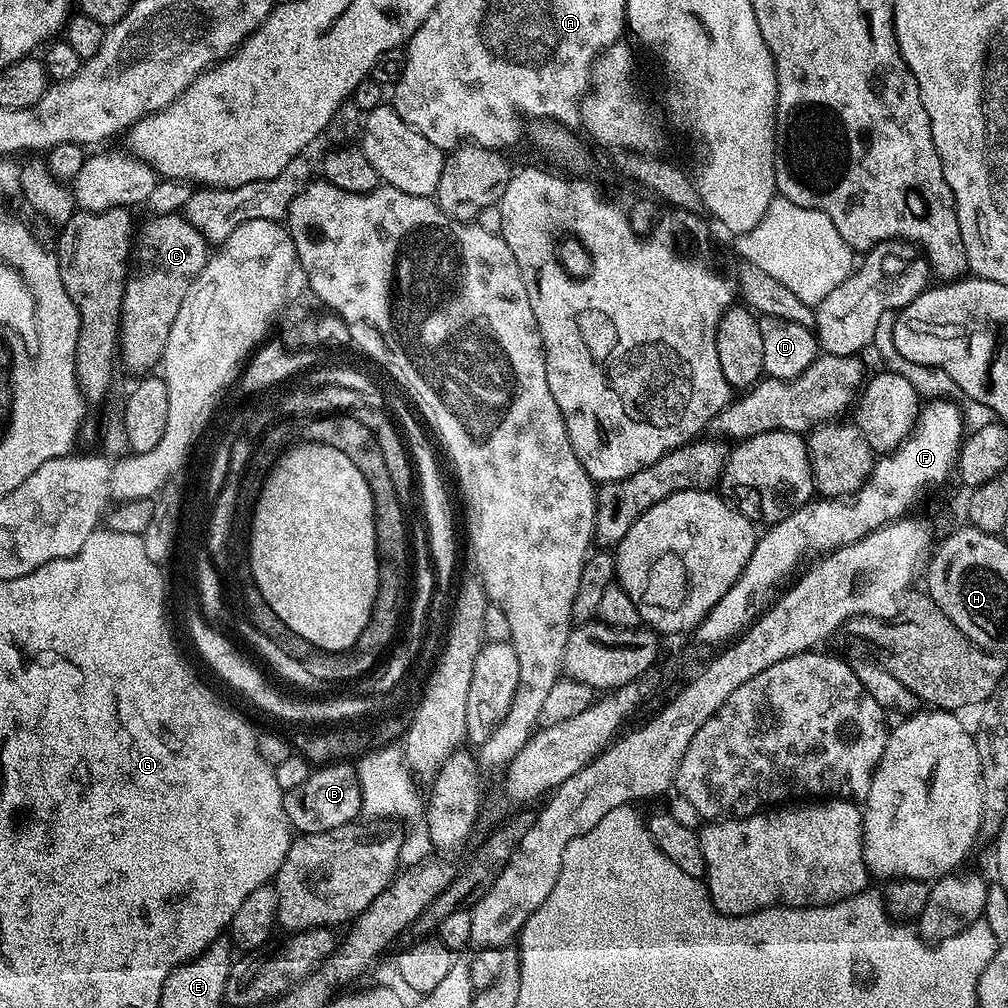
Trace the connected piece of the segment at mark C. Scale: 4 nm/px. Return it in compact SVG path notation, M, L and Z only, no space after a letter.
M166 212L149 217L134 232L120 311L118 356L130 371L140 372L136 374L151 373L155 369L152 367L161 363L178 306L182 306L192 279L204 269L210 255L210 245L204 235L182 214Z

